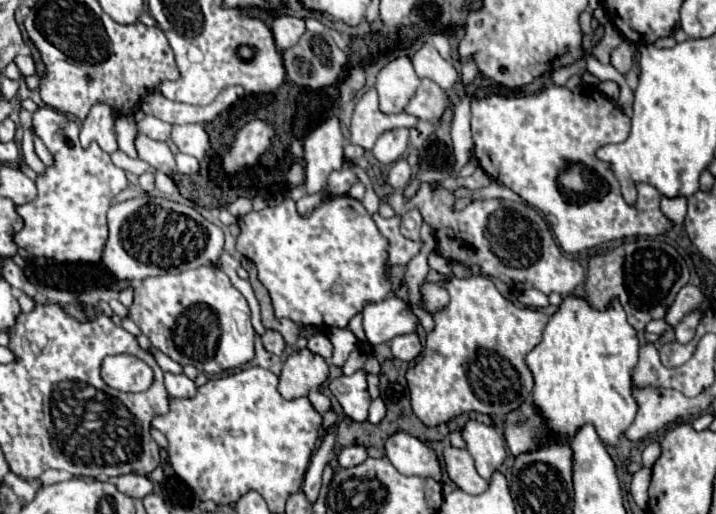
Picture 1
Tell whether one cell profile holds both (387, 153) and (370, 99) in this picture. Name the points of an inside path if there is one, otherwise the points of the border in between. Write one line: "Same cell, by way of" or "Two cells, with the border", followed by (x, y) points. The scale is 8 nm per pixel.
Two cells, with the border (372, 151), (376, 145), (376, 140), (384, 132), (389, 132), (394, 130), (394, 128), (407, 129)

